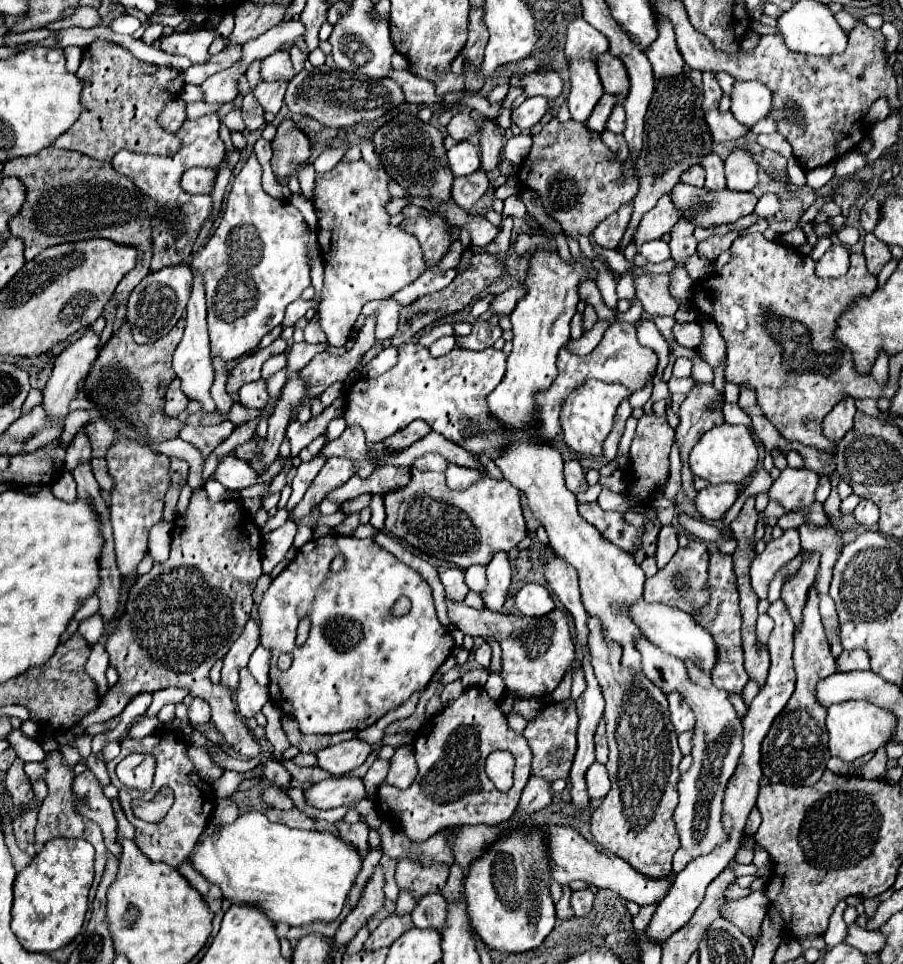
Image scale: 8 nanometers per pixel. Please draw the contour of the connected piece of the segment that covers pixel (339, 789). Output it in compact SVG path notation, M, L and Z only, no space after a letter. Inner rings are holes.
M340 777L340 779L326 779L312 785L304 793L306 801L318 809L336 809L342 805L358 803L366 797L362 777Z

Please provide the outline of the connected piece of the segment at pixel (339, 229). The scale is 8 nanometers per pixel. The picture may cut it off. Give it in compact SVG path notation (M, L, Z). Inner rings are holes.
M366 161L338 163L330 173L316 177L318 243L324 259L324 289L318 307L320 325L332 347L344 347L366 301L388 299L424 273L420 245L414 237L388 225L384 211L388 195L384 169L372 171Z

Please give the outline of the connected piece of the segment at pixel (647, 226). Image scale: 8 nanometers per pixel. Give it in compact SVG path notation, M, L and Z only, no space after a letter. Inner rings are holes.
M668 195L660 197L656 207L642 217L642 221L640 221L638 229L636 229L636 235L634 235L636 249L640 251L640 247L646 241L660 239L664 233L672 231L672 227L678 223L678 219L680 219L680 213L676 213L676 207L672 205L670 197Z

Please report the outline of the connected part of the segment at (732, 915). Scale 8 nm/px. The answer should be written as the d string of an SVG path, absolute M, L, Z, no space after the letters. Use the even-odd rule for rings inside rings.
M754 891L746 899L728 901L728 905L724 905L722 917L734 923L744 935L748 935L754 943L757 943L762 934L761 924L766 915L766 907L768 901L764 891Z

